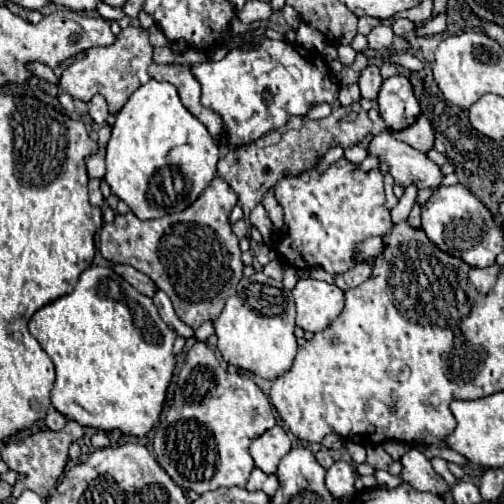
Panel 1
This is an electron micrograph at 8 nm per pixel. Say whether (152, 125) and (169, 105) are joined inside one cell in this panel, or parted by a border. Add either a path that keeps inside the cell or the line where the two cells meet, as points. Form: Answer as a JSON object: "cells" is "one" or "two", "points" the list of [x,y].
{"cells":"one","points":[[164,117]]}

